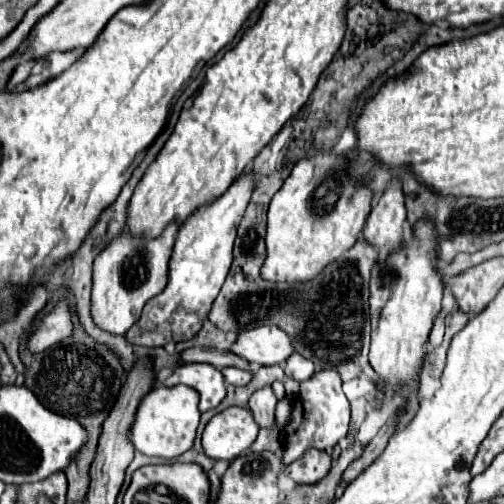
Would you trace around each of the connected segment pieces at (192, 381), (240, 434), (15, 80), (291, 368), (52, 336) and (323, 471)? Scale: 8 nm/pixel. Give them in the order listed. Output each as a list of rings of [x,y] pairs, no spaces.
[[[181,364],[163,382],[165,386],[185,384],[201,394],[201,412],[215,408],[225,398],[225,380],[221,370],[209,364]]]
[[[231,406],[215,414],[203,430],[203,450],[213,460],[233,460],[249,450],[259,432],[249,408]]]
[[[26,60],[20,63],[15,68],[10,80],[7,84],[6,90],[11,92],[21,82],[25,81],[31,73],[32,68],[37,64],[38,60]]]
[[[291,354],[283,368],[285,368],[285,376],[291,380],[297,380],[297,382],[305,382],[307,378],[311,378],[315,374],[313,362],[303,358],[301,354]]]
[[[61,302],[43,318],[43,324],[39,326],[39,330],[31,334],[29,350],[41,352],[49,348],[51,344],[67,338],[71,332],[73,332],[73,326],[71,326],[71,316],[69,316],[69,306],[67,302]]]
[[[307,450],[305,458],[289,464],[285,468],[285,476],[289,476],[295,484],[317,484],[331,470],[333,458],[321,450]]]

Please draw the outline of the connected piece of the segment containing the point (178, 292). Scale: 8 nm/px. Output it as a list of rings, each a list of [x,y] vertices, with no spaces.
[[[245,172],[219,198],[219,202],[213,202],[197,210],[179,228],[173,254],[169,260],[169,282],[161,294],[157,294],[145,304],[141,318],[127,330],[125,338],[129,344],[159,348],[169,342],[187,342],[197,336],[197,332],[203,326],[203,318],[211,312],[213,298],[217,298],[227,278],[237,226],[251,198],[251,190],[253,176],[251,172]]]

